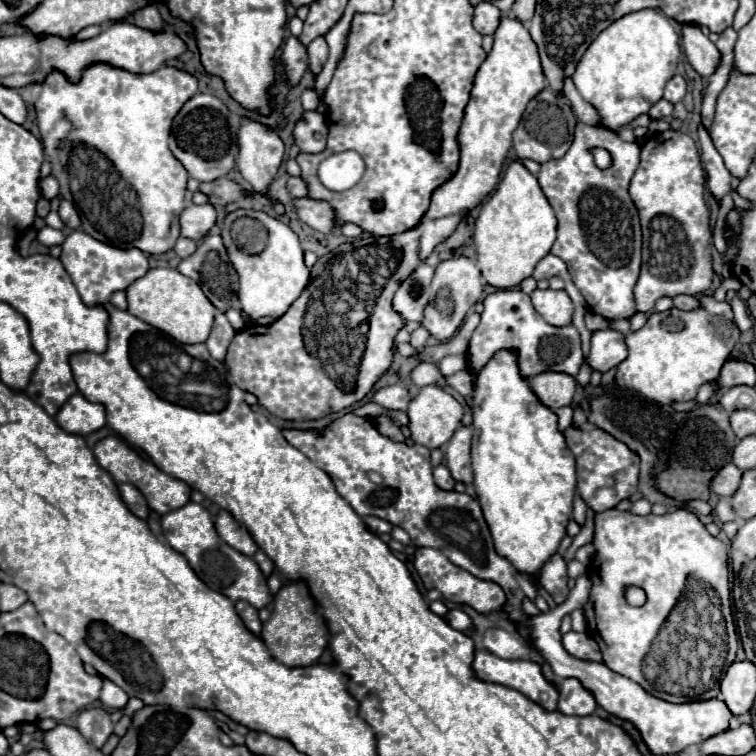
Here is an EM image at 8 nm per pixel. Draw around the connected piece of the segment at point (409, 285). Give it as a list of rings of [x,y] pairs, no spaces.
[[[418,265],[412,275],[400,283],[394,293],[392,307],[404,321],[420,321],[424,313],[424,305],[430,301],[430,281],[434,269],[430,265]]]

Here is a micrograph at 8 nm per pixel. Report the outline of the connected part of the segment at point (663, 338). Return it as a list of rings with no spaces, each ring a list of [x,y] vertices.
[[[702,295],[698,301],[700,301],[700,307],[694,311],[670,309],[664,313],[652,313],[640,331],[626,335],[628,359],[624,359],[616,367],[616,385],[618,387],[642,393],[644,397],[648,397],[656,403],[692,401],[704,383],[710,383],[718,377],[722,363],[728,359],[730,351],[734,349],[734,345],[740,337],[740,331],[732,321],[732,309],[728,303],[714,301],[714,297],[710,297],[710,295]]]

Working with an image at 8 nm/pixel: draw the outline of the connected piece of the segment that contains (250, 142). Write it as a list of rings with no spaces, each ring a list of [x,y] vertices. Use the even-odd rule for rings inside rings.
[[[248,117],[238,123],[238,169],[242,177],[260,193],[264,193],[280,169],[284,159],[284,143],[280,135]]]

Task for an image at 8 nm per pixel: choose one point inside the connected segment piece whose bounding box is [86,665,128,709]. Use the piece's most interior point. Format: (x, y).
(113, 697)

